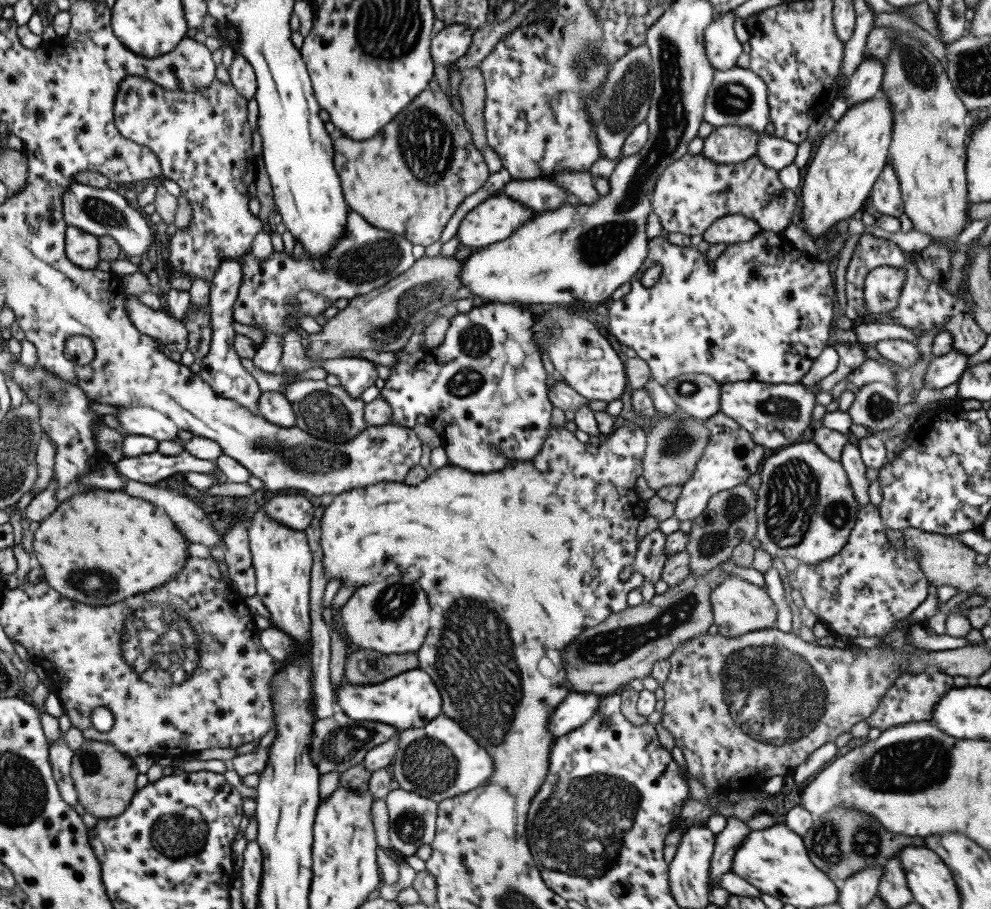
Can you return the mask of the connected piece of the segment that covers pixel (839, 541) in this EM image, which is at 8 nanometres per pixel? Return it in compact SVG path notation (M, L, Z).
M809 438L776 450L759 472L762 477L762 486L758 488L756 539L762 543L762 549L772 557L796 558L802 564L818 564L832 558L848 543L859 514L859 505L856 503L848 476L839 461L831 460L823 450Z

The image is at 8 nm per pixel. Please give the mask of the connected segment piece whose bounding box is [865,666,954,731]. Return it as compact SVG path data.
M928 666L918 674L916 672L910 672L910 674L902 672L902 676L898 676L894 680L894 684L884 692L880 704L865 721L870 728L879 728L881 731L900 724L921 720L932 721L932 709L936 707L940 697L944 697L946 691L954 686L953 684L954 678L946 672L940 672L936 666Z

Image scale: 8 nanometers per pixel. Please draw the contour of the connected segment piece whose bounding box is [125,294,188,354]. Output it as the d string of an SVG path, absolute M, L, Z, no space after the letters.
M126 294L125 306L132 324L145 335L160 340L168 354L172 351L184 352L188 344L188 329L164 310L154 310L140 303L137 295Z

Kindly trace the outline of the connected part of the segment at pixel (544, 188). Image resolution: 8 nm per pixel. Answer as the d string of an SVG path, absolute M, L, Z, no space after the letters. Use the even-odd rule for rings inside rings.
M546 178L512 179L496 193L506 194L508 198L532 208L536 213L557 209L564 205L568 191L560 187L556 181Z

